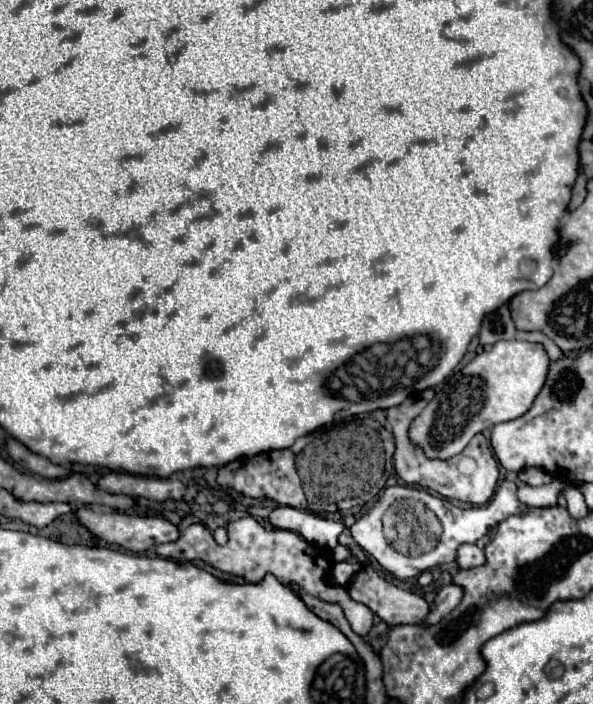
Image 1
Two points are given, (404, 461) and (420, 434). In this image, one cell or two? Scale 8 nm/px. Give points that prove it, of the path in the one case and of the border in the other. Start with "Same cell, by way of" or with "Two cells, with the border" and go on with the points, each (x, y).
Two cells, with the border (433, 397), (427, 406), (423, 408), (423, 411), (411, 422), (408, 435), (411, 444), (420, 448), (423, 451), (424, 457), (433, 460), (453, 458)

